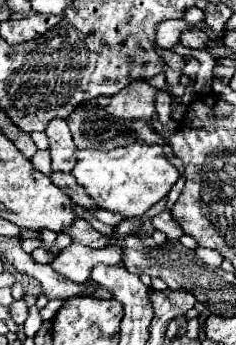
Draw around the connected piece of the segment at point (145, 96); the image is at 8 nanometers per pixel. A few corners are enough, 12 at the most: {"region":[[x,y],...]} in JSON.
{"region":[[136,79],[114,97],[96,97],[102,107],[118,119],[150,123],[156,87]]}

